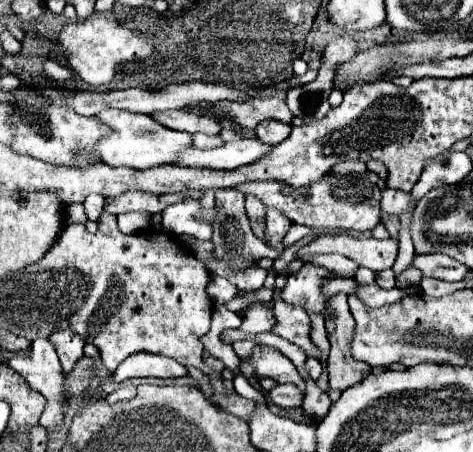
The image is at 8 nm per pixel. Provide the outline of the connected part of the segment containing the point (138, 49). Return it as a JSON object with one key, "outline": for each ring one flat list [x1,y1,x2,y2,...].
{"outline":[[90,16,84,22,66,24,58,36,58,42,62,46,64,56,68,58,68,66,90,86,108,84,114,78,120,64,144,60,152,54,150,38,122,28,116,20,108,16]]}

